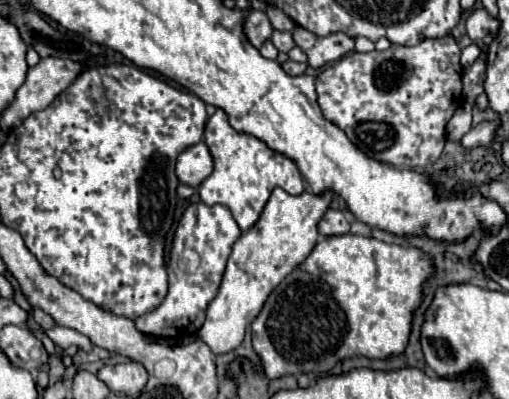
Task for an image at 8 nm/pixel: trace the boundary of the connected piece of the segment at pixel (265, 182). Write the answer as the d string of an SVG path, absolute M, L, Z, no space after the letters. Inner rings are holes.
M217 109L215 115L207 121L205 143L213 155L215 169L197 187L201 201L205 205L219 203L219 205L229 207L241 231L249 231L257 223L257 219L275 187L281 187L283 191L287 191L291 195L301 195L305 191L303 177L291 159L271 151L263 141L255 139L253 135L237 133L229 125L227 115L221 109Z

